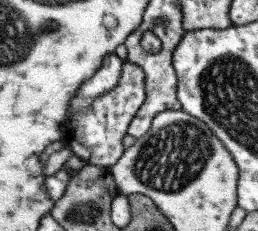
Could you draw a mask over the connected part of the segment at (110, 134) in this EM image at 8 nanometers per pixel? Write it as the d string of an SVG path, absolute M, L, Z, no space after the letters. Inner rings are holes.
M124 60L118 82L113 89L96 97L88 109L67 112L60 140L86 164L112 166L124 150L121 138L126 134L129 122L143 103L145 97L143 78L144 73L137 64Z

